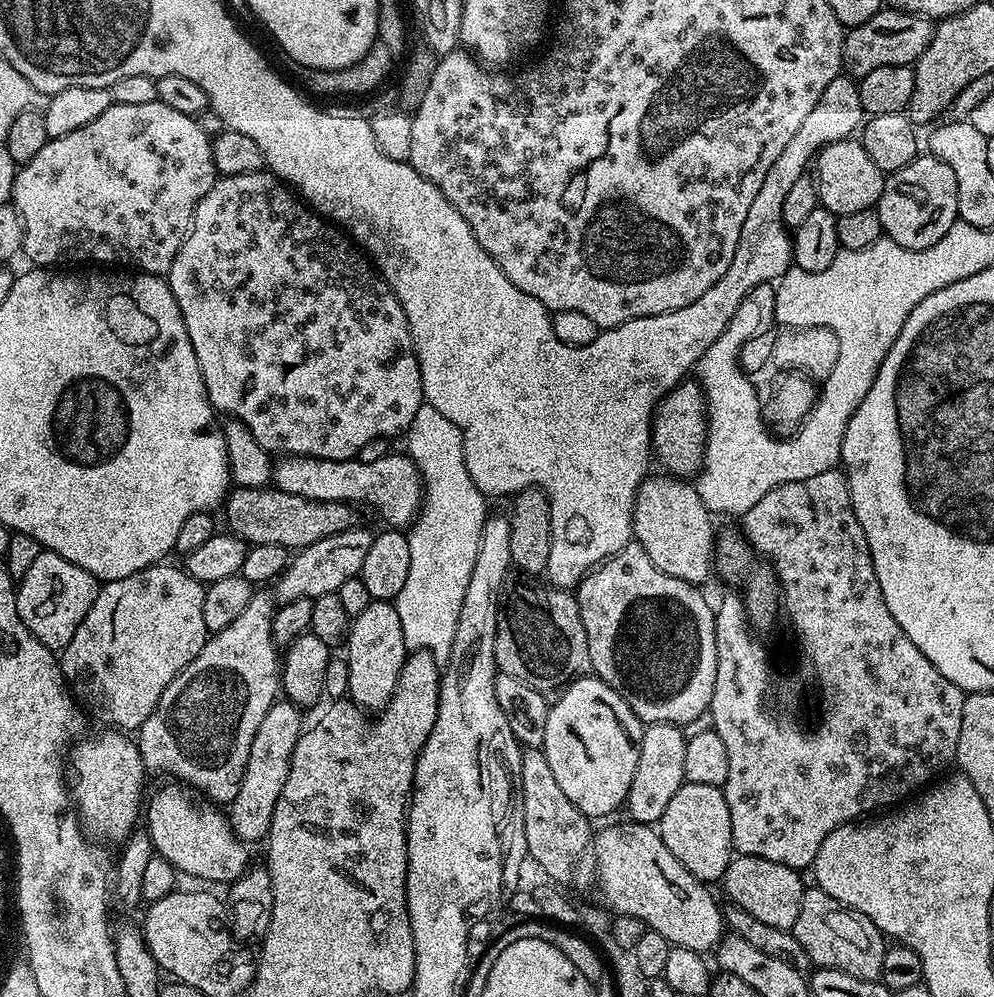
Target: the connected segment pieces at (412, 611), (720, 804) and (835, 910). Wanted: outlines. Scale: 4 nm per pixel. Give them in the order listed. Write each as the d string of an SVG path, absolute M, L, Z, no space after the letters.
M421 406L418 414L414 414L414 422L410 422L406 439L408 439L408 448L406 448L407 455L411 456L412 461L416 463L416 469L420 472L420 479L424 482L424 499L420 505L420 514L416 517L414 523L411 525L410 531L407 533L407 538L410 542L410 575L406 578L406 586L402 586L402 594L396 596L394 603L398 610L398 618L402 622L402 634L404 635L406 646L410 650L430 652L437 662L444 662L447 661L448 655L452 653L454 630L458 626L458 614L462 610L462 598L466 598L466 586L470 586L470 573L474 570L474 558L478 558L478 542L482 538L482 526L484 525L486 517L489 515L490 509L484 505L486 503L484 493L478 490L474 478L470 478L470 474L466 470L464 439L460 433L460 428L454 426L454 422L450 422L450 418L438 414L438 410Z
M684 783L674 798L670 798L658 831L662 842L666 842L666 850L670 850L670 854L674 854L674 858L694 874L694 878L705 882L723 881L726 866L734 855L730 806L726 806L723 788Z
M805 887L802 910L798 910L798 922L794 922L791 931L816 968L842 970L842 974L854 974L854 978L880 979L882 954L886 947L884 933L866 918L866 914L846 908L822 889Z

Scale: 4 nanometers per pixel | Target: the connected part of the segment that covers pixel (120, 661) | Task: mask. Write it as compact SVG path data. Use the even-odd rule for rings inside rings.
M169 562L152 564L126 578L109 580L97 591L90 614L82 618L82 626L59 653L60 668L73 696L89 713L93 712L104 726L117 730L139 730L150 718L162 690L174 682L180 671L202 650L210 635L206 618L202 618L205 585Z

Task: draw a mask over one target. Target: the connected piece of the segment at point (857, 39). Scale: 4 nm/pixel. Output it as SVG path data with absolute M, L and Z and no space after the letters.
M885 7L876 12L874 18L845 31L843 71L853 78L859 78L870 74L870 70L878 70L878 66L915 65L926 46L930 46L933 27L933 21L929 17Z

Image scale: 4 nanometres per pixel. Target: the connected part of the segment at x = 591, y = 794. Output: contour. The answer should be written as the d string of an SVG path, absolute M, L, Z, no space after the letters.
M595 674L573 680L556 698L548 709L543 747L550 771L559 789L584 816L608 816L628 799L645 725Z

